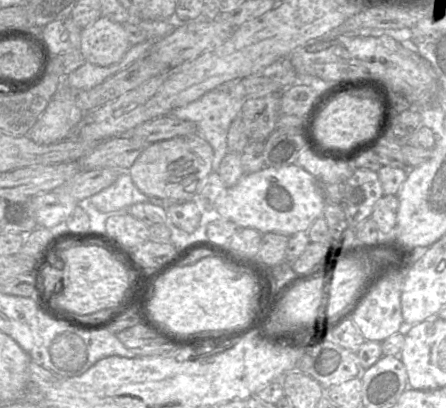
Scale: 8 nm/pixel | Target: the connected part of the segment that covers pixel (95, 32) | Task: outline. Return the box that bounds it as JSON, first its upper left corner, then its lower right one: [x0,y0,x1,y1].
[79,17,129,65]

